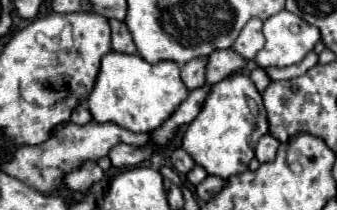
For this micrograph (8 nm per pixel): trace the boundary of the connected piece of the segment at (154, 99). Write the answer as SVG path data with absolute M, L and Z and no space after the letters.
M111 51L101 61L101 73L89 95L89 109L97 123L113 121L135 133L151 133L161 127L175 109L187 99L189 89L181 81L181 65L175 61L147 63L139 55Z

